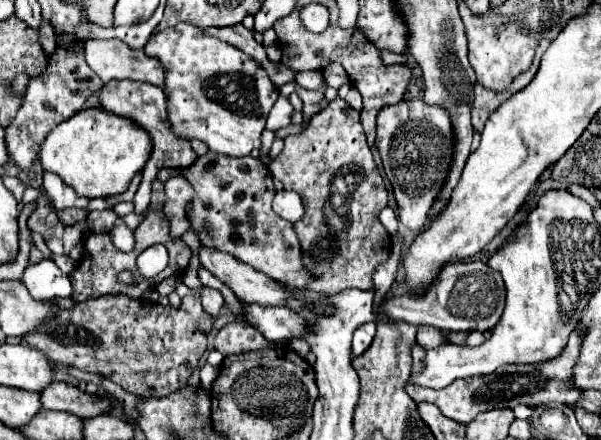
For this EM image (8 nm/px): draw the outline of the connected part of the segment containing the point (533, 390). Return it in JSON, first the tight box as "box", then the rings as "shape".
{"box":[404,330,580,424],"shape":[[[574,330],[570,334],[566,348],[562,350],[562,356],[558,356],[558,360],[548,360],[546,364],[502,366],[500,372],[472,376],[472,378],[460,378],[442,390],[422,388],[422,386],[416,386],[412,382],[406,382],[404,390],[416,404],[418,402],[436,404],[446,418],[456,420],[460,424],[468,424],[480,412],[494,410],[494,408],[514,408],[518,404],[536,406],[536,404],[554,404],[554,402],[574,404],[580,398],[580,390],[574,388],[570,378],[572,378],[572,366],[578,358],[578,346],[580,346],[580,334],[578,334],[578,330]]]}

